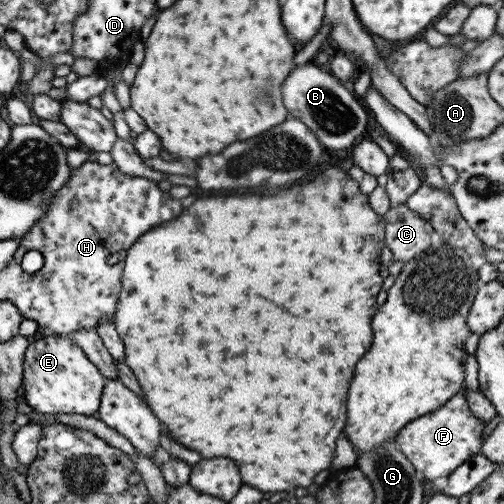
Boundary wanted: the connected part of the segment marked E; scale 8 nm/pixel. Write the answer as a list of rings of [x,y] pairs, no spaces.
[[[39,336],[26,350],[20,400],[43,415],[80,414],[92,416],[99,410],[105,376],[72,340],[59,336]]]

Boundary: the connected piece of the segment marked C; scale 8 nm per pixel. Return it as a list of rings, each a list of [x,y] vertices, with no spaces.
[[[408,205],[390,207],[383,214],[385,245],[390,248],[394,262],[408,262],[430,246],[433,226]]]

